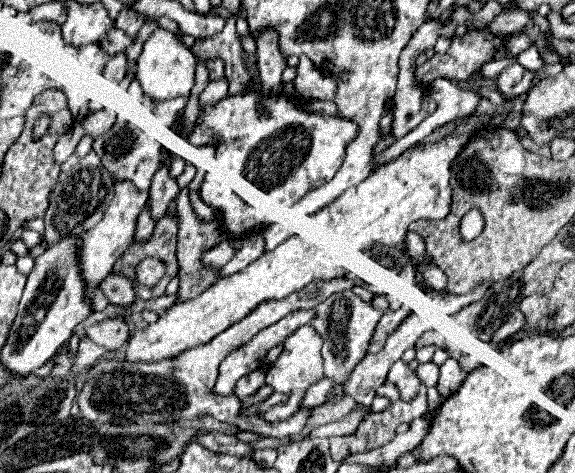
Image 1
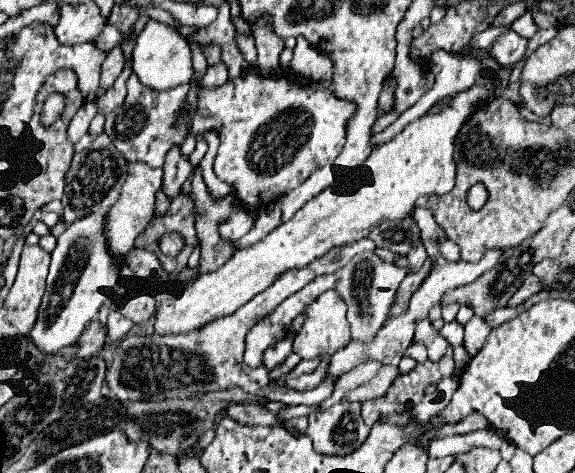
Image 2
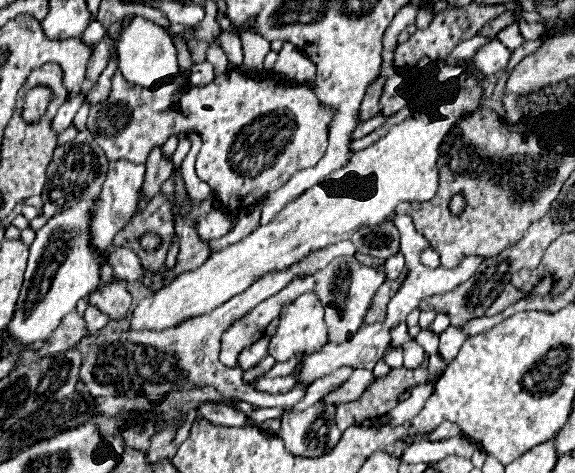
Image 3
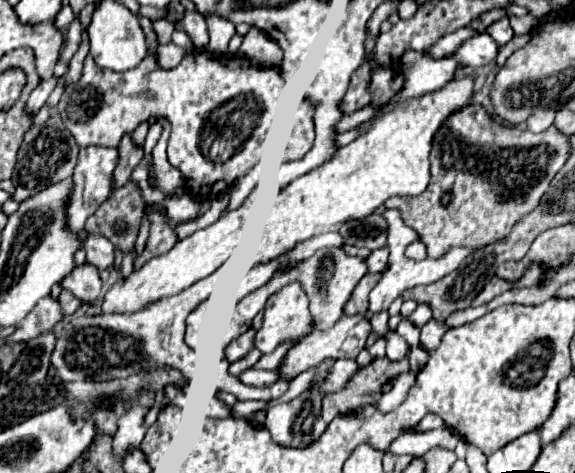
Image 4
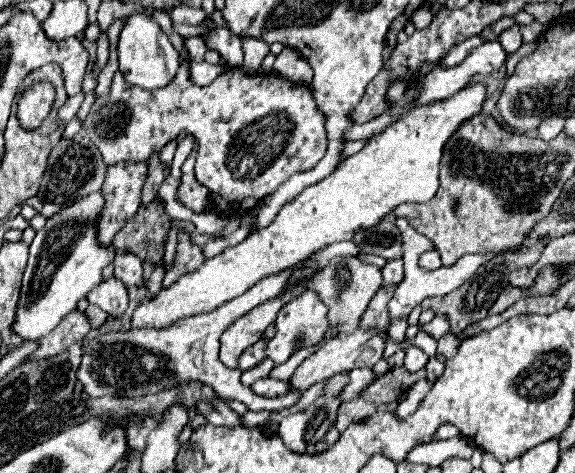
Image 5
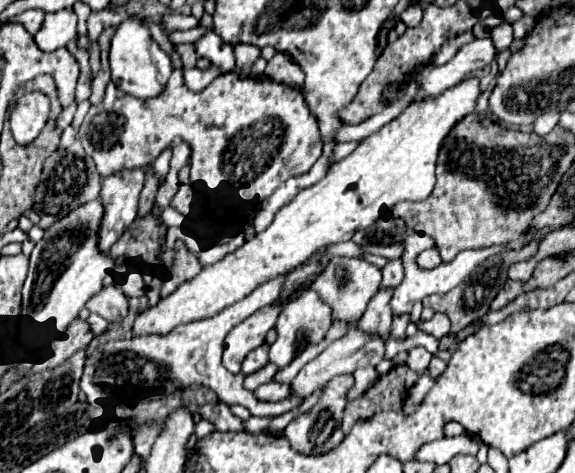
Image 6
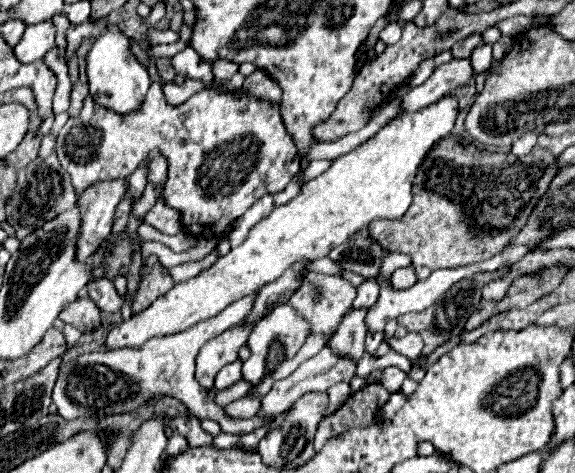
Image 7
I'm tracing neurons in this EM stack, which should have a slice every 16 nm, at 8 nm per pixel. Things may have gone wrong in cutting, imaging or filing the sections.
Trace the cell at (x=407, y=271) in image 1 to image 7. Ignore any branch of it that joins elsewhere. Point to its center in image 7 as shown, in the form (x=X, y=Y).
(x=367, y=294)

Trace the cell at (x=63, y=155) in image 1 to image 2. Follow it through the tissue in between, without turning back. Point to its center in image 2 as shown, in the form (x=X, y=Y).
(x=79, y=128)

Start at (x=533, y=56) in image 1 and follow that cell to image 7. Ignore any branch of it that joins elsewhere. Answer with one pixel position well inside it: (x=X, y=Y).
(x=482, y=59)

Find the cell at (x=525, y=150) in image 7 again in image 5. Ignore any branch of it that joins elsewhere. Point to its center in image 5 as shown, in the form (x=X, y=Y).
(x=550, y=130)

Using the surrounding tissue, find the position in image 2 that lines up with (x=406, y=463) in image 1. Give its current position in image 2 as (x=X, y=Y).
(x=438, y=423)

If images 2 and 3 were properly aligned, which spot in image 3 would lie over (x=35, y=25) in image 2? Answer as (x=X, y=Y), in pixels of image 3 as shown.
(x=22, y=18)

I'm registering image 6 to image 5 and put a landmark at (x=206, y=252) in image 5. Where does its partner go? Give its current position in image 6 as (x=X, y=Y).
(x=205, y=258)

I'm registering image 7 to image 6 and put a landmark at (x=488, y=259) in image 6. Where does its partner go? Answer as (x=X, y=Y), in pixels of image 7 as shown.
(x=463, y=279)

